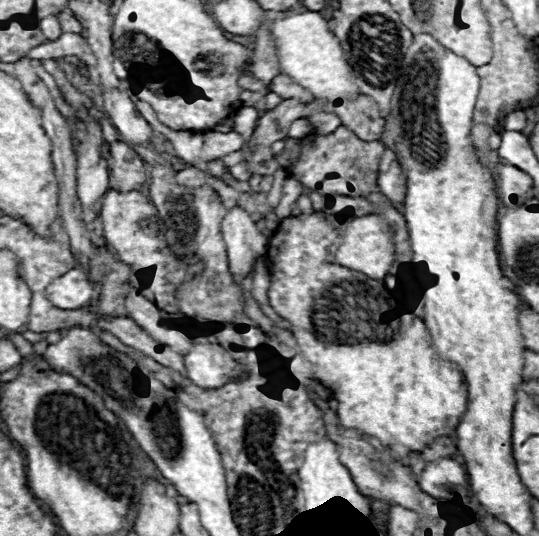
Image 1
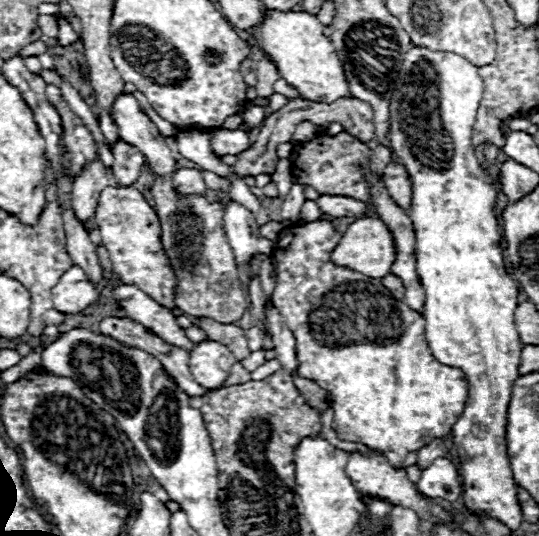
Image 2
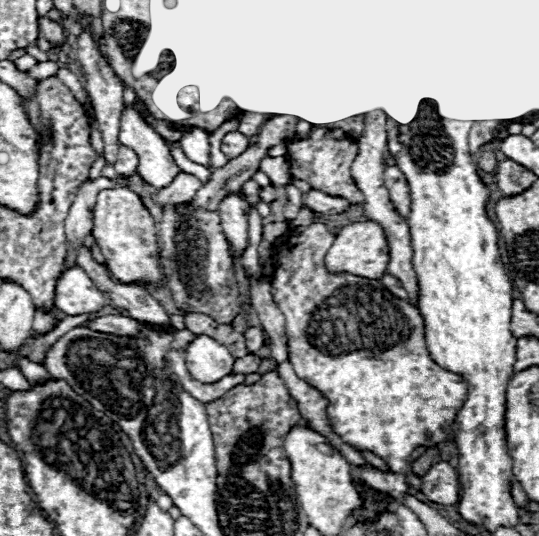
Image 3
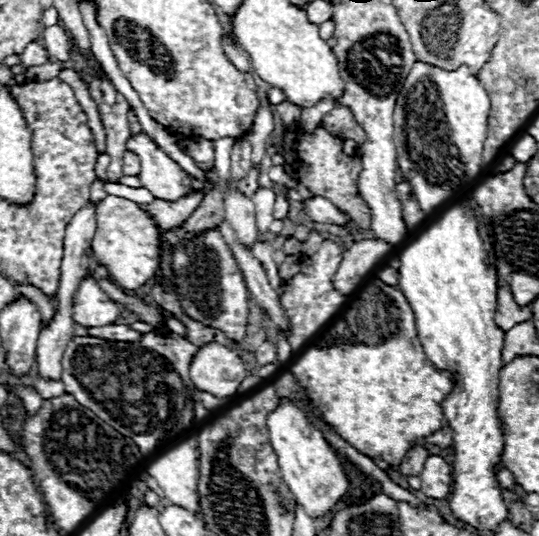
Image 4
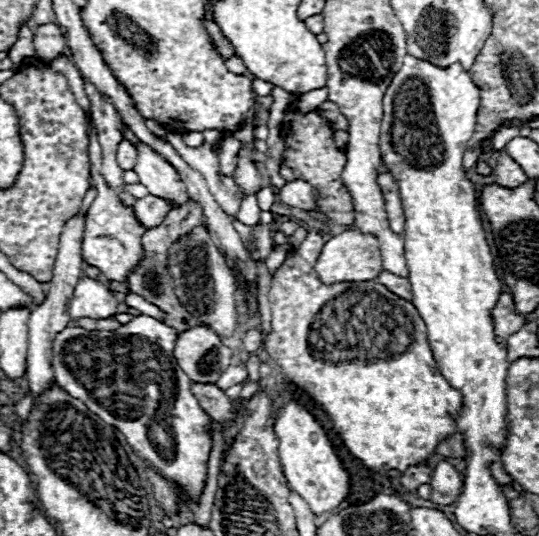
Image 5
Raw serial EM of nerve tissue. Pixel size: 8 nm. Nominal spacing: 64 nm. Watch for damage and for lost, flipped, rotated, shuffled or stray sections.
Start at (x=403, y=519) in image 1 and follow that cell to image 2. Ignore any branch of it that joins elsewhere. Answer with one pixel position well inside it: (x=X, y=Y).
(x=404, y=522)

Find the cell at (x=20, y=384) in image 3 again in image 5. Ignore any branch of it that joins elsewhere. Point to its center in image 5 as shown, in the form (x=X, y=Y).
(x=23, y=408)

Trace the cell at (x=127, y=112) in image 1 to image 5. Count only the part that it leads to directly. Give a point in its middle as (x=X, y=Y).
(x=155, y=172)

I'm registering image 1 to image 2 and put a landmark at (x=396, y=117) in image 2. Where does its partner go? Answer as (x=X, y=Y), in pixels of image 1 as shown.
(x=394, y=113)

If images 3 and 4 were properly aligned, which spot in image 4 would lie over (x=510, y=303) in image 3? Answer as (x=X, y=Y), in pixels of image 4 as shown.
(x=501, y=294)

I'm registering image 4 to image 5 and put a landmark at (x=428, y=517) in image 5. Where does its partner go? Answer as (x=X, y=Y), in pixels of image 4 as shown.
(x=422, y=511)

